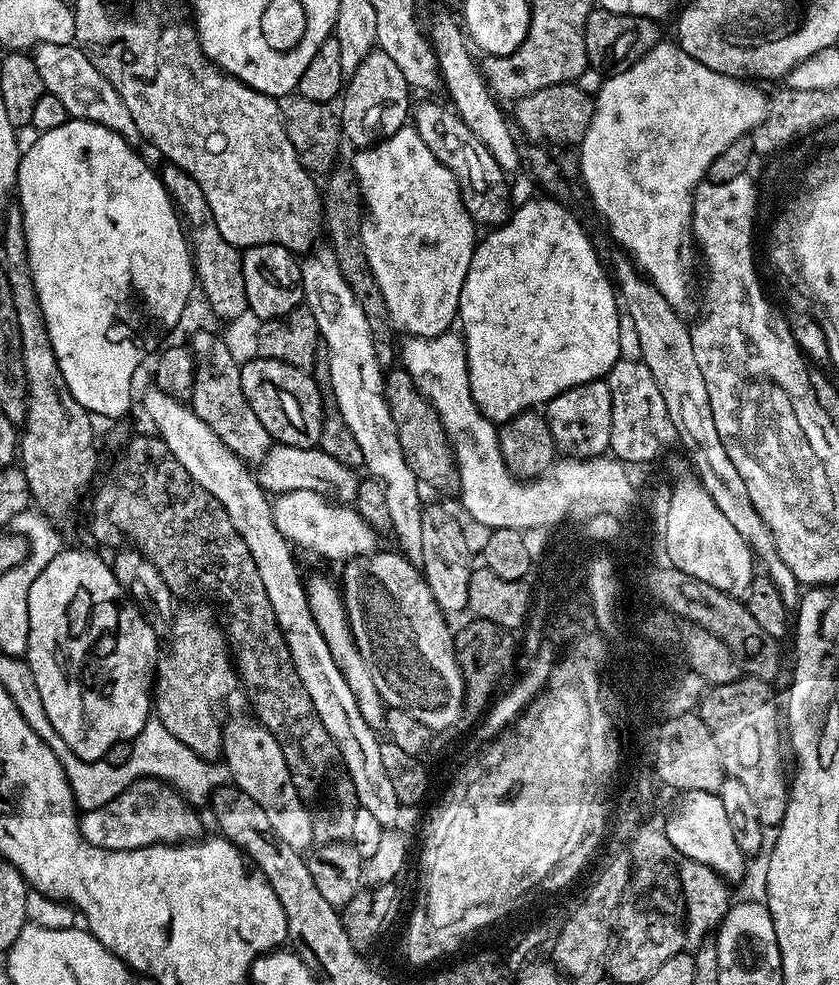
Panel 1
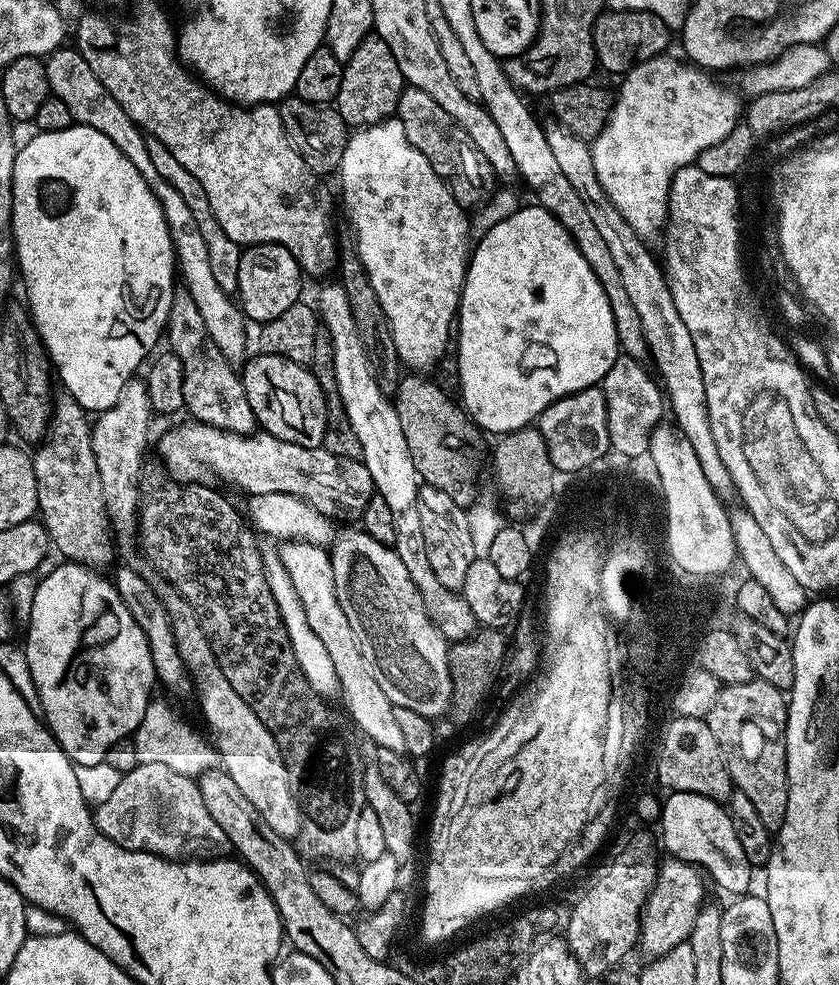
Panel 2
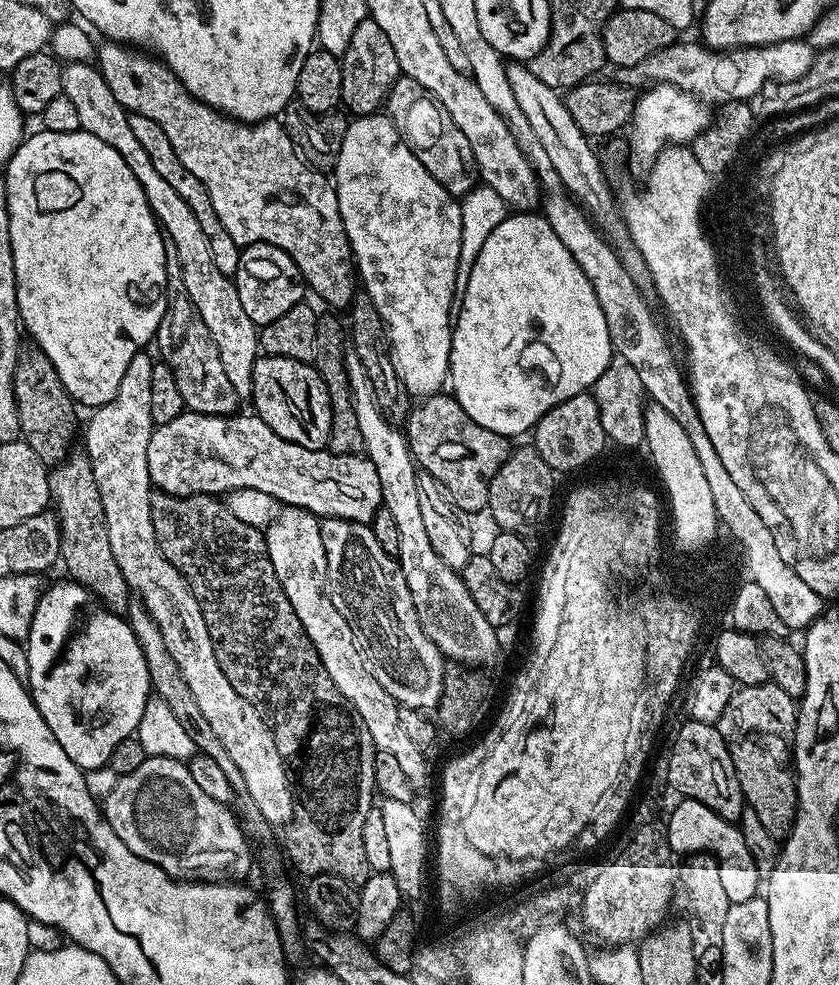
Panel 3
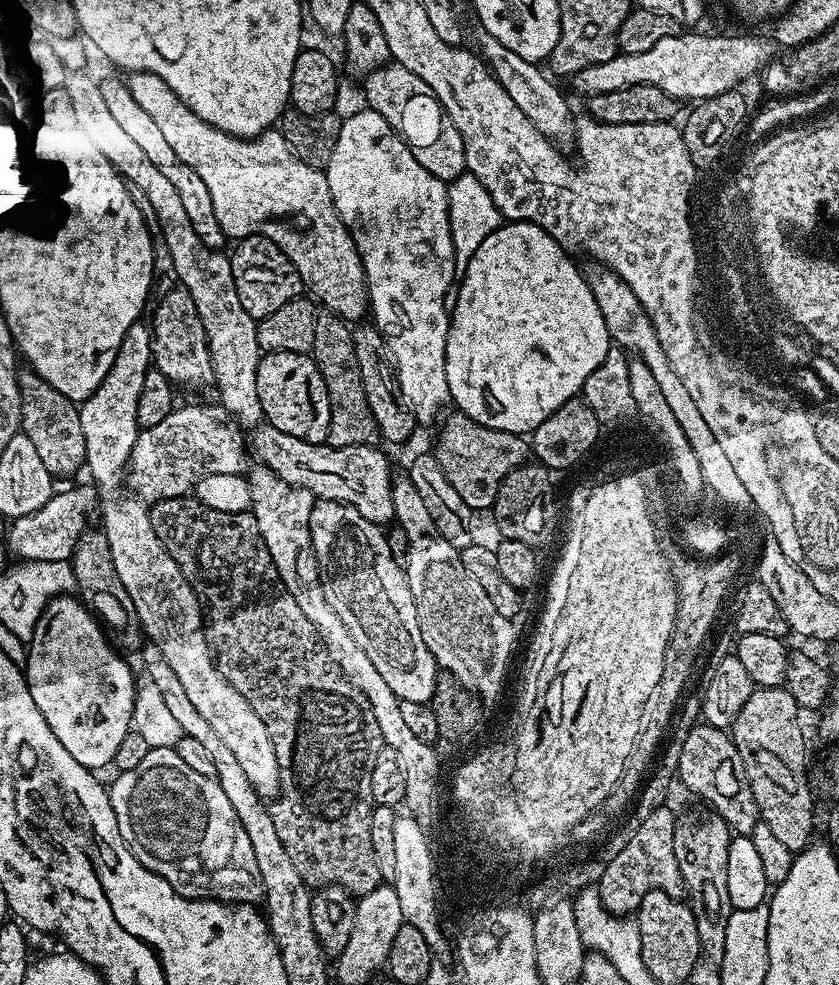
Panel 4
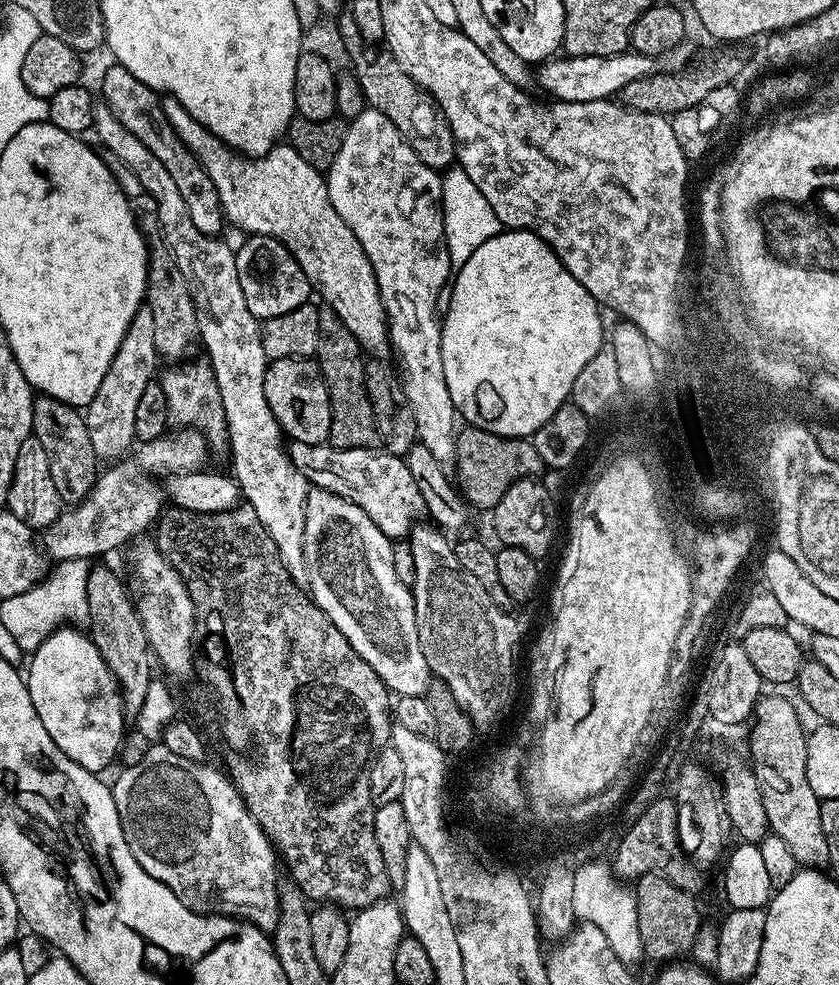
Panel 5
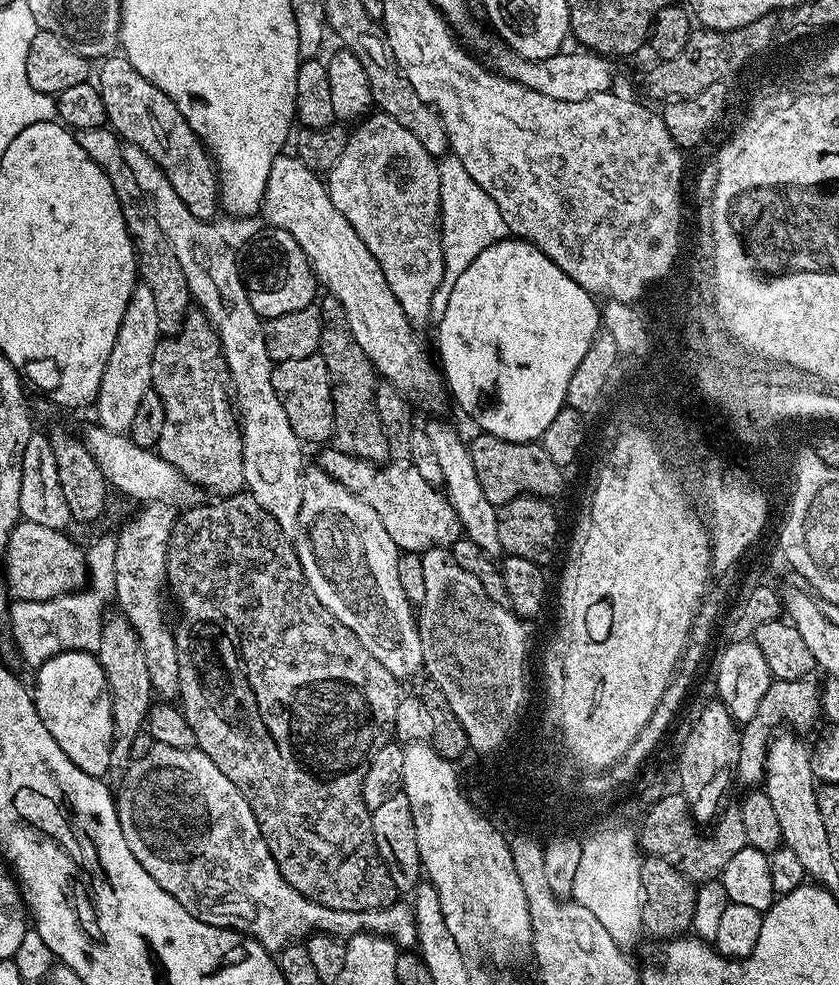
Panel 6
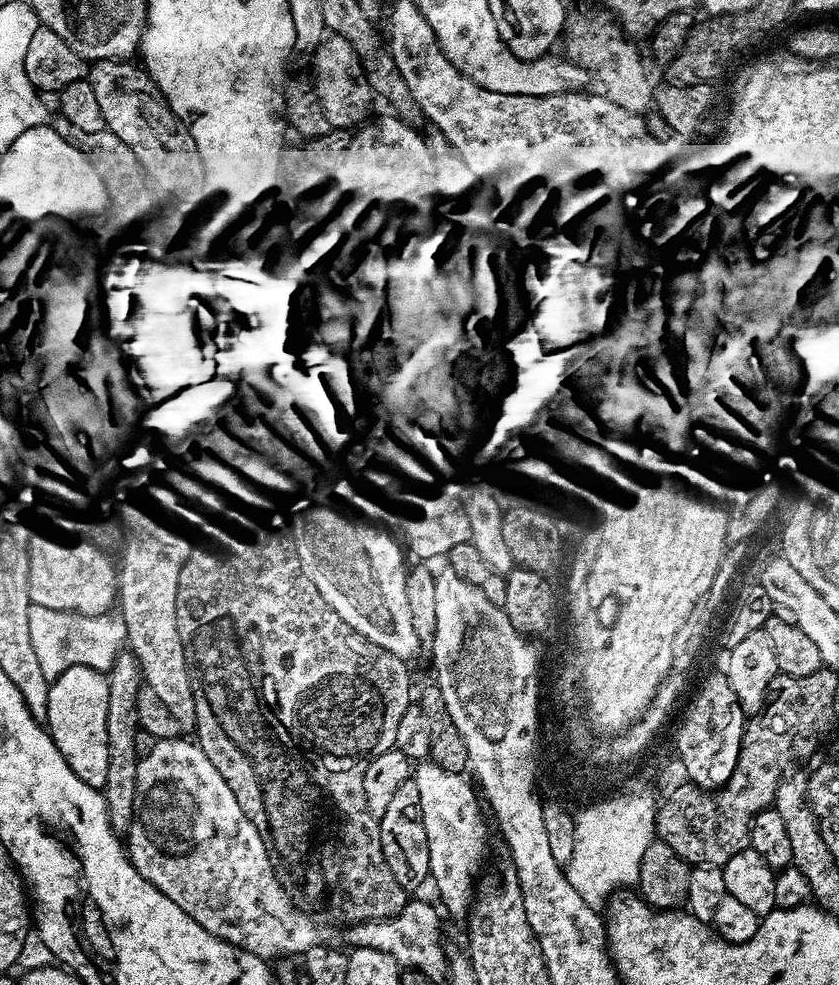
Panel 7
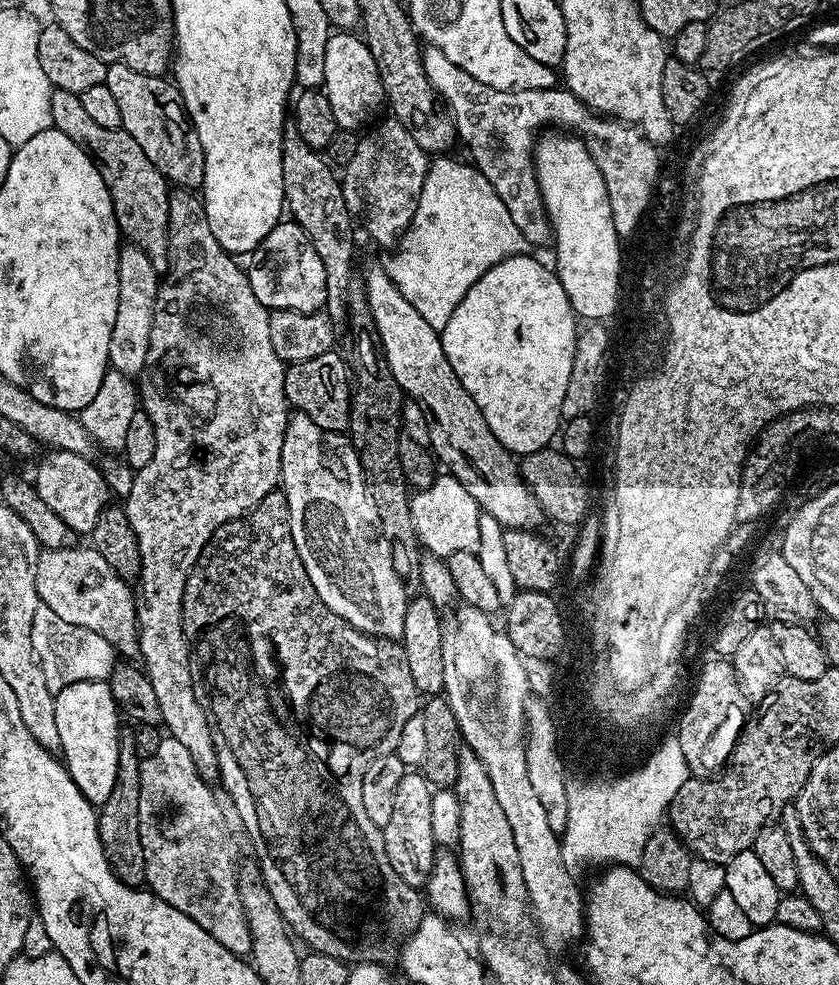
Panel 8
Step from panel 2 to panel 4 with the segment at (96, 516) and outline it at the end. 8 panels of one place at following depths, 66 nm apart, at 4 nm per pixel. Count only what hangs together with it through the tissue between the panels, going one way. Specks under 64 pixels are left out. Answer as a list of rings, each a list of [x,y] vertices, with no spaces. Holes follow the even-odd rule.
[[[85,531],[80,537],[80,543],[76,545],[76,551],[73,552],[70,561],[76,579],[76,592],[88,611],[106,629],[115,647],[121,653],[127,654],[128,665],[133,670],[143,669],[142,633],[140,619],[134,610],[134,602],[130,602],[130,594],[126,594],[126,586],[122,586],[122,582],[118,579],[118,570],[114,570],[114,558],[110,555],[110,542],[104,536],[103,531],[92,531]]]

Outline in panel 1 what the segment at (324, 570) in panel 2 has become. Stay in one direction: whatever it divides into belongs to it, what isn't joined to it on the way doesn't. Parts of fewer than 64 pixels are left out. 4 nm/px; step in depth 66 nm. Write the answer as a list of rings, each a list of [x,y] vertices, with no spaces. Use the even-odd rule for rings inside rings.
[[[324,576],[307,577],[306,587],[314,622],[318,622],[318,630],[322,630],[322,638],[326,638],[330,654],[334,654],[334,662],[338,662],[338,670],[342,670],[346,686],[350,686],[354,702],[358,702],[358,710],[362,710],[362,718],[366,718],[366,722],[372,728],[383,729],[386,705],[380,696],[378,686],[374,686],[374,669],[366,658],[362,658],[356,639],[352,636],[352,627],[348,624],[348,612],[344,608],[341,591],[337,587],[335,589]]]

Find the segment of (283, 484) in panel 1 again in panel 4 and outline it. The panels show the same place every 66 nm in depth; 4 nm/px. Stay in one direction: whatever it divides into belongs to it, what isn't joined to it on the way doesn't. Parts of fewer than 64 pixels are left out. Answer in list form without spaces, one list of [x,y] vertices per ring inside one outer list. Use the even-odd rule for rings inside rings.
[[[188,404],[185,408],[177,406],[162,418],[162,422],[158,422],[158,426],[143,429],[144,441],[134,446],[126,472],[127,483],[130,488],[132,484],[131,491],[139,499],[155,502],[188,496],[197,482],[207,476],[245,471],[241,425],[231,419],[223,407],[215,407],[203,408],[200,404]],[[263,423],[253,432],[252,448],[263,467],[271,469],[280,480],[296,488],[304,488],[312,493],[313,497],[320,500],[336,500],[339,504],[349,504],[362,518],[366,518],[371,524],[387,525],[393,519],[392,512],[392,486],[394,475],[388,469],[388,460],[379,452],[379,447],[371,444],[362,446],[342,446],[331,448],[328,443],[311,444],[302,442],[302,438],[295,438],[292,434],[285,434],[272,424]]]

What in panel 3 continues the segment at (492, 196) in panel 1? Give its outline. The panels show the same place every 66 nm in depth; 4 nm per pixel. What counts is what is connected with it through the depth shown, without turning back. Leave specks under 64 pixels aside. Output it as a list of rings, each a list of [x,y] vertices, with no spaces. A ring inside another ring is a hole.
[[[401,75],[394,82],[386,101],[386,114],[399,130],[400,137],[410,146],[410,150],[430,170],[434,178],[450,195],[461,198],[478,184],[476,159],[466,135],[453,122],[450,113],[436,101],[414,78]]]

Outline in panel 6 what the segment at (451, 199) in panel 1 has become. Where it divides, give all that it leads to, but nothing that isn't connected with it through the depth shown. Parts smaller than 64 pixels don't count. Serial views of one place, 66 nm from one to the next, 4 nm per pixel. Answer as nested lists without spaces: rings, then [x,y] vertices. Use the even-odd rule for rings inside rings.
[[[372,114],[355,127],[346,150],[342,150],[342,158],[327,173],[328,193],[346,222],[354,226],[354,234],[366,242],[366,250],[378,258],[378,266],[382,266],[394,298],[398,298],[398,306],[402,306],[413,325],[420,326],[440,283],[446,280],[439,163],[394,118]],[[432,420],[429,424],[425,423],[423,429],[426,438],[430,438],[434,446],[438,462],[442,465],[444,479],[442,491],[452,504],[463,535],[470,542],[474,542],[474,546],[481,548],[487,556],[499,557],[502,549],[498,542],[498,518],[496,517],[498,508],[490,502],[490,498],[486,498],[486,494],[482,494],[482,486],[478,483],[469,445],[466,440],[464,444],[463,438],[456,433],[455,426],[447,424],[444,420]]]

